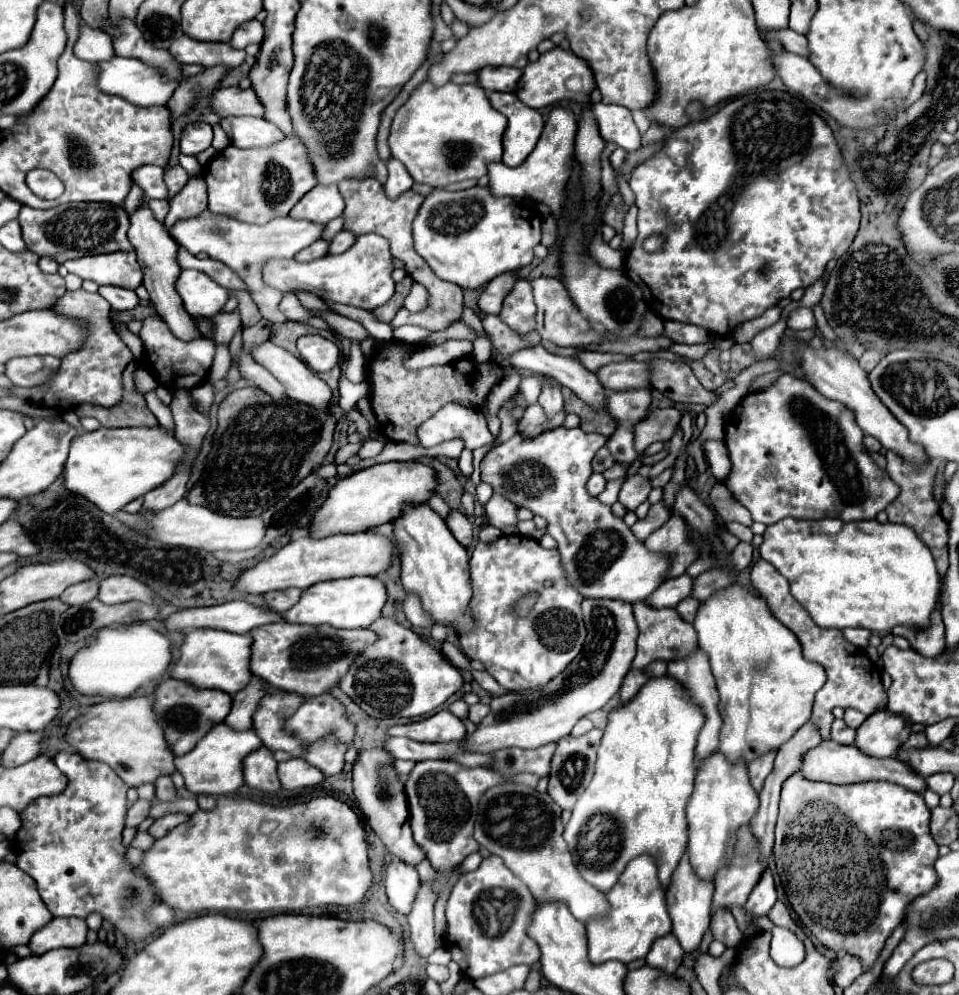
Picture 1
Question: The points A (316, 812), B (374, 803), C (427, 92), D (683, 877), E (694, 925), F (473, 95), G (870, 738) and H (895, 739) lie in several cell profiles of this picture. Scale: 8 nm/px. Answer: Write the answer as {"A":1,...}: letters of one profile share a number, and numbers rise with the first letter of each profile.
{"A":1,"B":2,"C":3,"D":4,"E":4,"F":3,"G":5,"H":5}

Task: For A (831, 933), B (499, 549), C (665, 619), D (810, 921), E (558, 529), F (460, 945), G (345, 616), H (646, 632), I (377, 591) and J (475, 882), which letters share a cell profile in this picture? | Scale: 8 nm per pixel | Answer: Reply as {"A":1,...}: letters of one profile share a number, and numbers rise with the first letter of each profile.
{"A":1,"B":2,"C":3,"D":1,"E":4,"F":5,"G":6,"H":3,"I":6,"J":5}

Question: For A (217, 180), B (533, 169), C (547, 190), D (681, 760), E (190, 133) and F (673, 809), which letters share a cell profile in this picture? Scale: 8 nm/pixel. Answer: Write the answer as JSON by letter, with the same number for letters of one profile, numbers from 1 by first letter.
{"A":1,"B":2,"C":2,"D":3,"E":4,"F":3}

